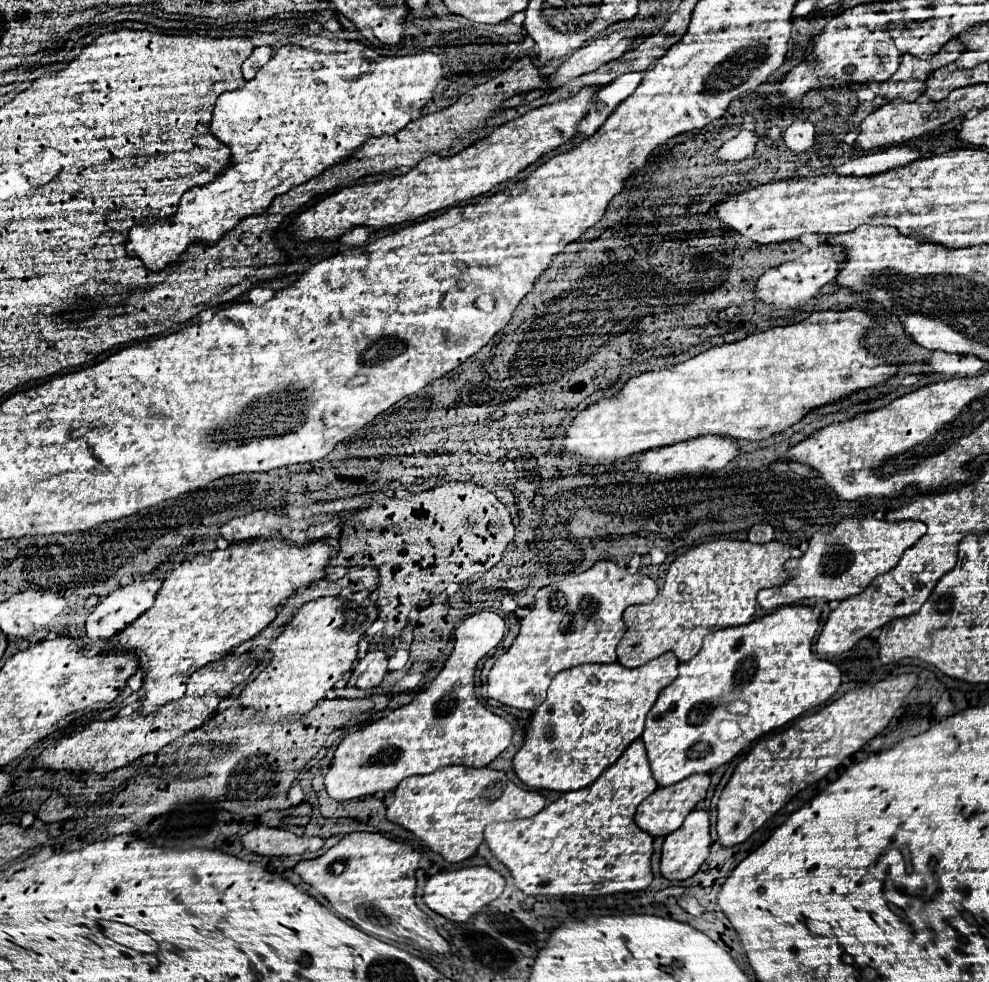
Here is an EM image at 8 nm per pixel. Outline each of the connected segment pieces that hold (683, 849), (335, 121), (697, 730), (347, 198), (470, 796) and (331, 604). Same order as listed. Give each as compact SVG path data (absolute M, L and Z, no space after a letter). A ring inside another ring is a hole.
M693 810L683 826L663 842L663 878L679 882L691 878L709 856L709 842L709 814L705 810Z
M317 35L305 37L301 46L279 48L253 80L249 80L243 88L223 92L217 98L209 130L217 140L229 146L231 166L217 174L217 178L209 184L187 190L181 196L179 208L171 220L135 224L129 230L125 244L129 256L139 258L151 272L161 272L167 264L177 262L191 244L203 242L205 246L213 246L243 218L265 212L275 196L289 192L293 186L305 184L333 164L349 160L353 152L369 138L397 134L419 114L419 110L431 98L433 88L443 78L443 66L439 56L433 52L419 52L411 56L377 56L375 50L361 42ZM318 37L329 42L327 48L318 50Z
M783 606L783 608L777 608L775 612L767 614L767 616L761 616L757 620L753 620L751 624L747 626L733 626L733 628L727 628L727 630L717 630L713 634L709 634L705 640L703 640L703 646L701 650L689 660L689 662L683 662L679 664L679 676L661 690L657 702L653 704L653 708L649 710L647 718L645 718L645 732L643 732L643 742L645 742L645 748L647 748L647 758L649 758L649 766L651 766L651 772L653 772L653 778L659 786L671 786L675 782L681 782L683 778L691 776L691 774L709 774L713 772L715 768L727 764L729 760L733 760L743 748L747 748L751 742L755 742L757 738L783 728L786 724L789 724L791 720L799 718L801 714L825 704L839 688L841 684L841 672L835 664L827 662L827 660L821 660L813 654L811 650L811 644L813 644L813 636L817 632L817 618L813 614L813 608L809 606Z
M581 88L575 96L529 110L525 116L511 120L493 130L487 138L475 142L473 146L461 150L455 156L427 156L419 166L411 168L407 174L383 178L373 184L355 184L343 188L311 208L303 210L291 220L289 232L295 240L325 240L335 242L347 230L355 226L367 226L371 230L385 230L403 222L419 220L443 208L451 208L459 202L467 202L481 194L491 192L497 184L513 180L521 170L537 162L547 152L565 144L577 132L579 120L587 114L597 88Z
M443 766L427 776L411 776L401 780L393 792L393 802L387 806L387 820L403 826L421 838L433 852L441 854L447 862L463 862L477 852L477 846L483 842L483 828L491 822L513 820L513 818L531 818L545 808L545 798L539 792L525 790L515 786L505 772L491 768L467 768L467 766Z
M365 590L365 594L355 592L351 598L331 596L303 604L271 642L273 658L269 666L245 686L239 702L269 720L309 712L317 706L317 700L323 700L327 692L333 690L335 682L351 670L357 658L357 644L377 616L379 610L369 590Z

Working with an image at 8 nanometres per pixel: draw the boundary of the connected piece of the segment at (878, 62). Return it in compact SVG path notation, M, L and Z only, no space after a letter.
M861 4L841 12L839 16L831 16L827 20L825 32L819 34L813 42L813 52L807 54L805 62L795 66L785 76L785 80L779 84L779 90L783 98L795 100L795 98L801 98L805 92L809 92L815 84L827 82L827 80L885 82L897 72L899 64L901 64L901 52L891 40L889 30L879 26L879 14L867 12L867 4Z

